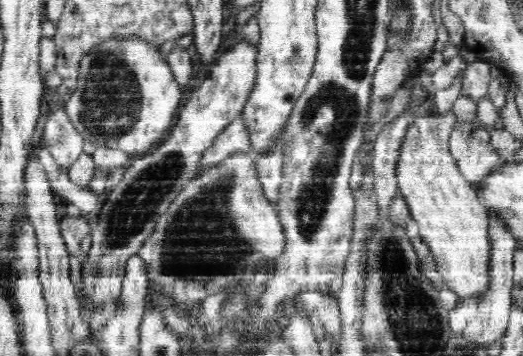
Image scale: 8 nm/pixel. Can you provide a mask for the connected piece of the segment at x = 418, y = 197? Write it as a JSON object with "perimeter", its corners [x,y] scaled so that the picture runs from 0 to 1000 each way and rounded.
{"perimeter":[[[860,309],[837,329],[832,317],[822,329],[799,329],[782,360],[772,388],[769,433],[759,472],[759,520],[776,553],[782,573],[784,604],[803,643],[801,663],[820,691],[836,742],[836,758],[845,772],[853,803],[876,831],[876,854],[925,846],[941,815],[941,663],[939,615],[922,573],[906,525],[889,506],[889,492],[876,478],[876,466],[859,421],[860,371],[866,365],[874,331]]]}

